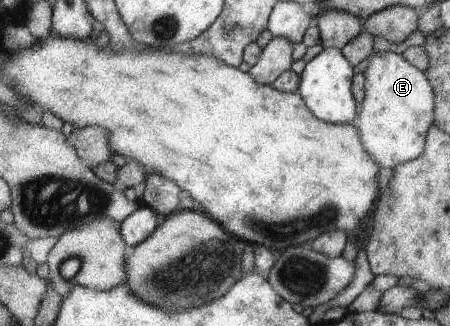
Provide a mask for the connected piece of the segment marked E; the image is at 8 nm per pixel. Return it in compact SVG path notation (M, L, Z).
M375 53L365 76L365 97L356 117L362 144L380 168L395 168L426 151L426 137L434 125L434 88L421 69L410 64L402 54Z

